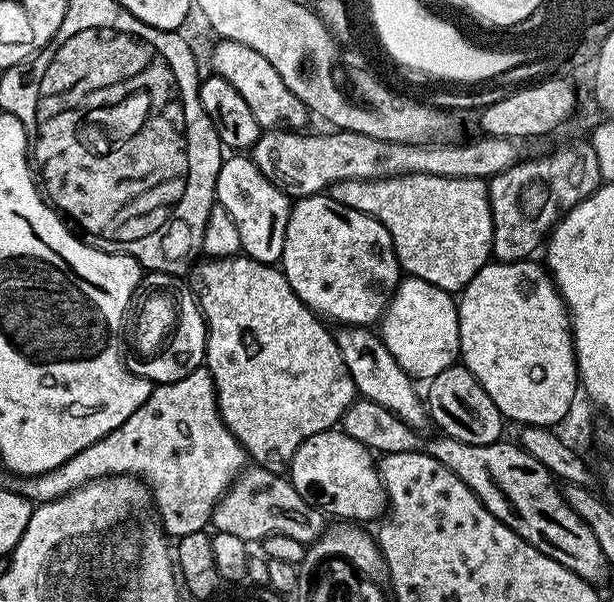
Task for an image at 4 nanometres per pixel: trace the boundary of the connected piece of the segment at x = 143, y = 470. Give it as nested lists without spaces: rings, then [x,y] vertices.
[[[199,369],[188,373],[175,383],[155,386],[150,396],[136,409],[136,413],[132,413],[132,417],[118,430],[111,431],[92,446],[85,447],[79,455],[73,455],[55,471],[47,471],[35,482],[38,484],[35,485],[34,491],[39,495],[39,500],[49,501],[86,486],[92,479],[131,474],[152,488],[152,503],[160,516],[163,532],[170,537],[181,537],[201,531],[211,522],[212,512],[218,500],[226,494],[232,480],[243,470],[242,459],[244,460],[242,444],[226,428],[218,413],[214,378],[209,370]]]

